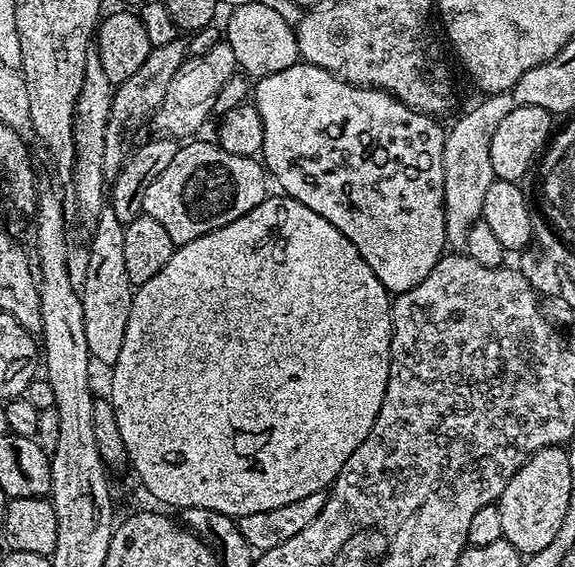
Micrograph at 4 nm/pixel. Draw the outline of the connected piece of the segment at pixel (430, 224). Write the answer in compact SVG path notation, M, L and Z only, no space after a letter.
M297 63L284 68L276 74L267 77L257 78L256 84L252 89L252 101L256 106L260 117L260 123L263 124L263 141L260 152L260 160L269 176L279 185L281 192L285 196L296 199L304 203L316 215L328 219L336 231L343 233L360 251L364 263L372 267L376 279L391 295L397 295L416 287L420 279L436 267L436 263L447 252L446 243L446 208L444 207L444 139L446 138L446 129L441 125L437 116L429 113L421 113L405 105L400 99L396 99L392 93L386 93L382 89L371 89L368 85L353 85L348 83L342 77L330 73L324 67Z

